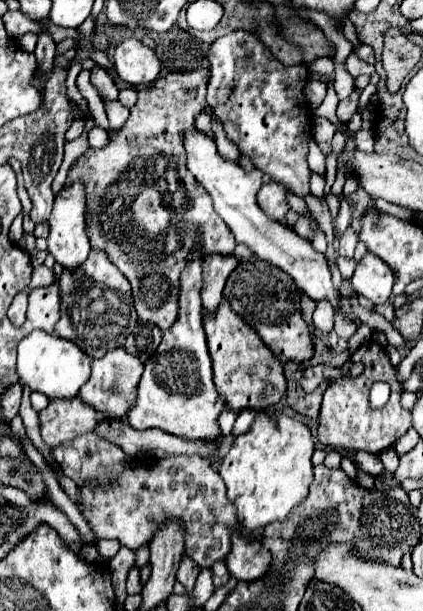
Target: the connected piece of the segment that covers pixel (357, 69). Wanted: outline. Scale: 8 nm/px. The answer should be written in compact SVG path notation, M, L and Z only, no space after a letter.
M350 55L344 65L346 65L346 71L348 71L352 77L358 77L358 75L362 75L362 73L366 73L366 75L370 76L376 73L375 67L366 65L366 63L360 61L356 55Z

